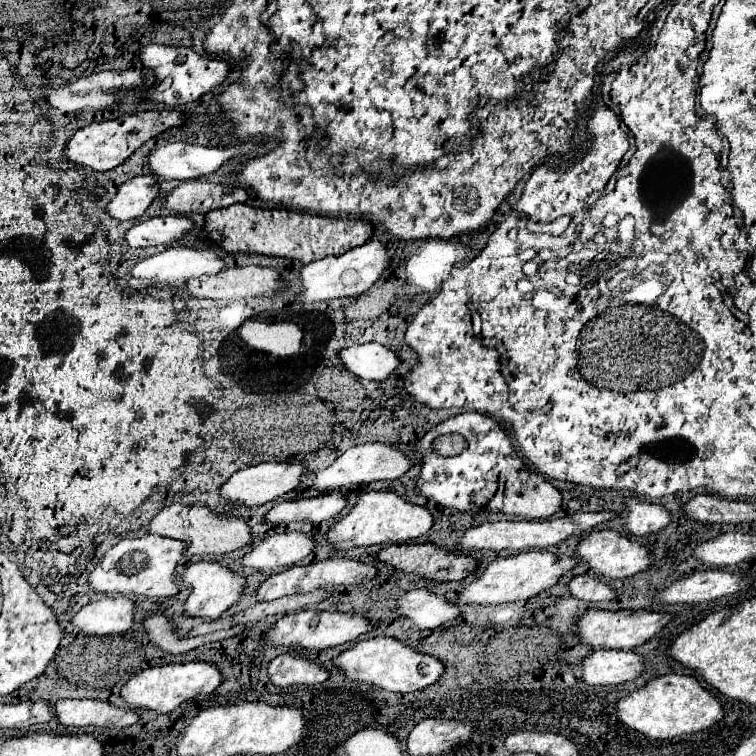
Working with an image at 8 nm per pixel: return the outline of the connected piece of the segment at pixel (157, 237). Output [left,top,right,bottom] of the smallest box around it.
[125,217,193,247]

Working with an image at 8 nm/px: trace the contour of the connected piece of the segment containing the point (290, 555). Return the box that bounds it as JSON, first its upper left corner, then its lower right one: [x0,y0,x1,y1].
[241,533,313,571]

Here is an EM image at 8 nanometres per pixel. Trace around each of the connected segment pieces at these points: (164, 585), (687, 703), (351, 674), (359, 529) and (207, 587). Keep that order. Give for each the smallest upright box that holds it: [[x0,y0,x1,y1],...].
[[89,535,187,597],[617,673,721,739],[333,637,443,693],[327,491,433,551],[181,561,245,619]]

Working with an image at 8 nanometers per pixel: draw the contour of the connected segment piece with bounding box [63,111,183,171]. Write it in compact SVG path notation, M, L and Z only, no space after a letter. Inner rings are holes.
M145 111L145 113L137 113L137 115L123 115L123 117L113 119L113 121L91 123L91 125L79 129L67 141L63 153L69 161L91 167L93 171L109 171L109 169L121 165L147 139L163 133L169 127L181 125L181 123L183 123L181 111Z

